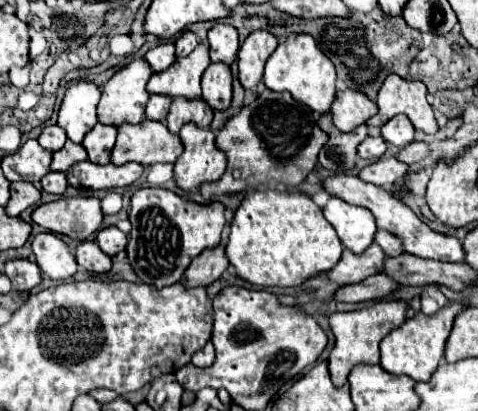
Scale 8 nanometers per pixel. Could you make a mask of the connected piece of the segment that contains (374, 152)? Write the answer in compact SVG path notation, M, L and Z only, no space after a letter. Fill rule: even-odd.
M377 135L377 137L367 137L357 151L359 157L363 159L379 159L385 153L385 149L387 149L387 141L381 135Z

